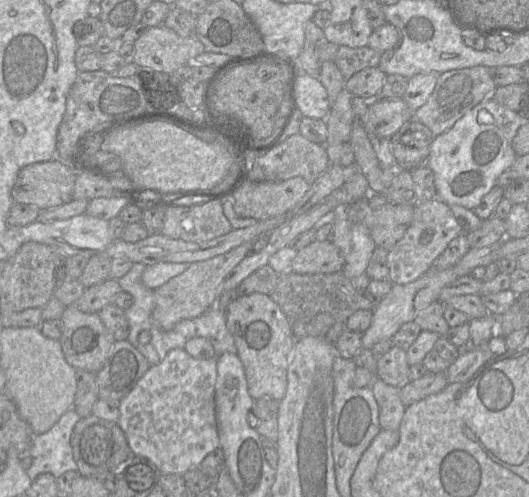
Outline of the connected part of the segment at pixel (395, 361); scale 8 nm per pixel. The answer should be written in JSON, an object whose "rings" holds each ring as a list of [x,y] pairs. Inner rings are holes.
{"rings":[[[393,346],[377,361],[377,377],[386,384],[401,387],[409,381],[407,351]]]}

